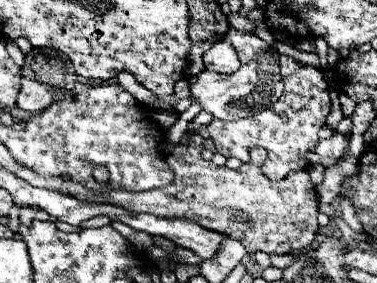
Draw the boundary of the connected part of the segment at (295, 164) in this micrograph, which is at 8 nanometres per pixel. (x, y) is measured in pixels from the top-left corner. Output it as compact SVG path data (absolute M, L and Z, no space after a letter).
M279 55L279 65L281 65L281 77L285 83L285 93L277 103L273 103L269 109L261 113L239 119L235 123L213 119L207 125L209 135L215 143L215 149L225 157L237 157L239 161L249 163L251 147L263 147L267 151L267 161L263 165L263 171L273 181L285 177L287 173L307 169L305 155L319 141L317 131L325 125L325 117L331 111L327 83L319 69L311 65L301 65L289 55Z

